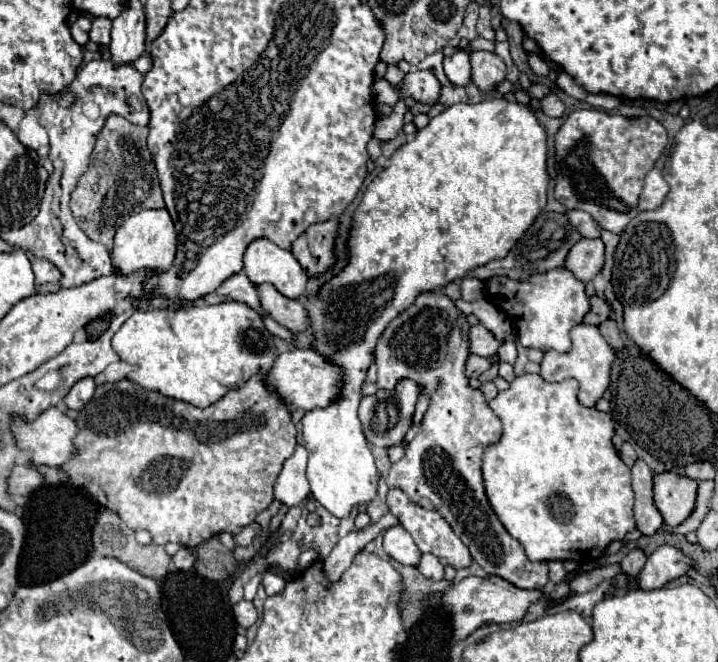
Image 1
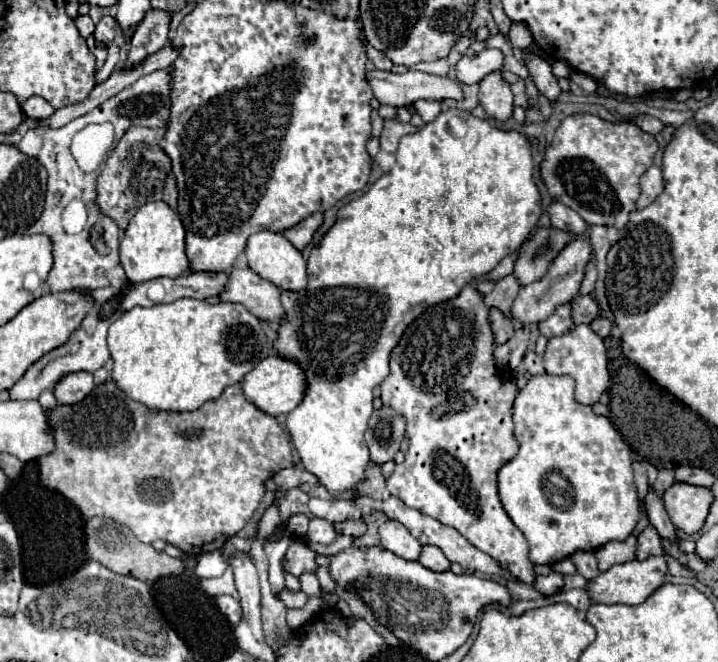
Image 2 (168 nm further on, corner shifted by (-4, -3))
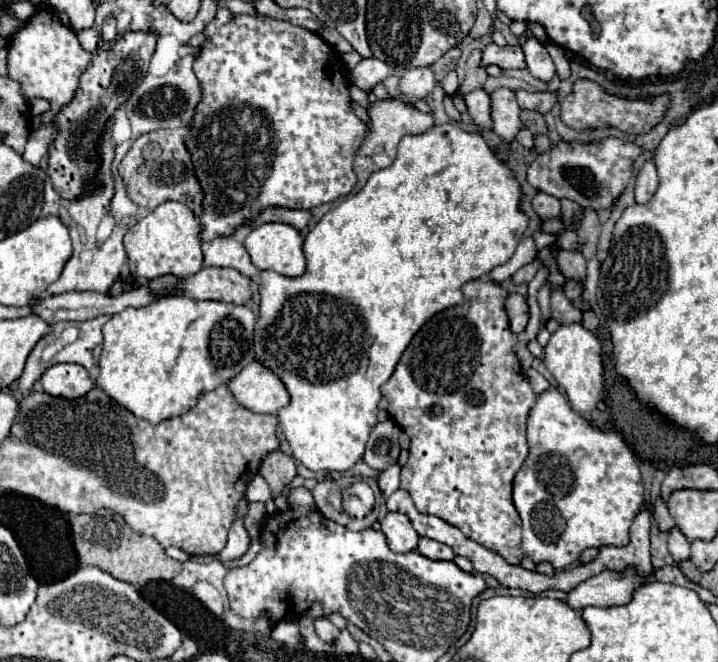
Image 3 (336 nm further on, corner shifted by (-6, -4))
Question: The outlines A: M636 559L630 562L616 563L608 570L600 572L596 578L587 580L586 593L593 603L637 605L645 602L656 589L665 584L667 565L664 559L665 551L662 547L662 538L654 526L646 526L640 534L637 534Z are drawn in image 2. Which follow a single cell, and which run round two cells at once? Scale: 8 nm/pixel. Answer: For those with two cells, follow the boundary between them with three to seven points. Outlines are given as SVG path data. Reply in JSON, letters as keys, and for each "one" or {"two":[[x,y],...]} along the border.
{"A":{"two":[[663,555],[653,554],[645,559],[636,559]]}}

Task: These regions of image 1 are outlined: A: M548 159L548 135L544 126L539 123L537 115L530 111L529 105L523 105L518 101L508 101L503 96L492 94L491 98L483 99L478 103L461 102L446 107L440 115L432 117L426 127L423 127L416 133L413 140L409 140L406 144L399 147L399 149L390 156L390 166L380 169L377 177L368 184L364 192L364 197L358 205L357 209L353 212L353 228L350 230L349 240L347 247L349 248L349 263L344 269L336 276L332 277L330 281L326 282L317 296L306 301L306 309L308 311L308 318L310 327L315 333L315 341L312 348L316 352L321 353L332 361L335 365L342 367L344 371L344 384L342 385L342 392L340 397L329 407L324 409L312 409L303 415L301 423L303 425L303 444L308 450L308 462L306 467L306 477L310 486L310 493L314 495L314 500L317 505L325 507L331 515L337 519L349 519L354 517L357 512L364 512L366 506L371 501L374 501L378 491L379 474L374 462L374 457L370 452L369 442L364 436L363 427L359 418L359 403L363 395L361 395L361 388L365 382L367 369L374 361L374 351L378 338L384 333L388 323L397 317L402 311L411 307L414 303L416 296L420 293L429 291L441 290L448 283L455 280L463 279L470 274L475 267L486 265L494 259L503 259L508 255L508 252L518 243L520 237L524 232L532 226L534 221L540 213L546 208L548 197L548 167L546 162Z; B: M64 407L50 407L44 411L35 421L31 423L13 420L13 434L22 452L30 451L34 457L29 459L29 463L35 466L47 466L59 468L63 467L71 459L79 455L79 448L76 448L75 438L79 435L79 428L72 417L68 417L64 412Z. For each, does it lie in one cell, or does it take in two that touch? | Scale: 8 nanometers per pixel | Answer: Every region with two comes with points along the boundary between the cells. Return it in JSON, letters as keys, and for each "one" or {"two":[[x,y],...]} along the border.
{"A":"one","B":"one"}

